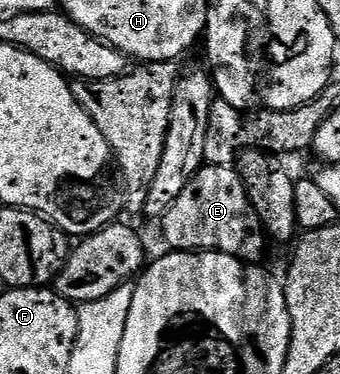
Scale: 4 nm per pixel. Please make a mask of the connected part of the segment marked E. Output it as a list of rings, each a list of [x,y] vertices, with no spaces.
[[[202,166],[201,170],[183,188],[179,200],[171,204],[163,219],[165,225],[165,242],[173,252],[216,252],[230,254],[232,258],[240,258],[246,264],[260,263],[265,254],[267,235],[261,228],[261,221],[249,202],[249,194],[245,190],[243,180],[233,166]]]

